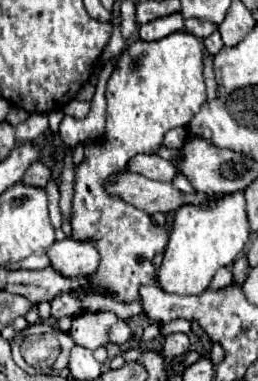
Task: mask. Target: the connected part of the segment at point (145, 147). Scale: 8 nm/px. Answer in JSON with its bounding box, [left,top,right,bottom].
[73,32,207,302]

